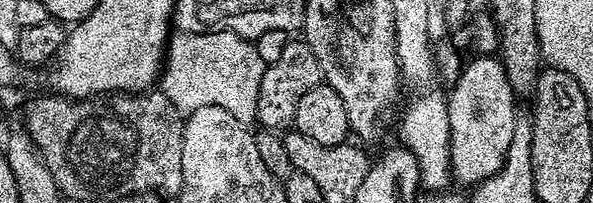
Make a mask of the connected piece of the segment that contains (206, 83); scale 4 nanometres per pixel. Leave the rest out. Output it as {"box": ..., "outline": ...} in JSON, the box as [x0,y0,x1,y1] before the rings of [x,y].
{"box":[159,31,265,126],"outline":[[[227,31],[218,33],[174,32],[167,46],[159,89],[175,103],[182,114],[188,115],[199,107],[223,107],[235,119],[252,126],[257,120],[259,83],[265,74],[263,59],[259,59],[256,44],[248,37]]]}

